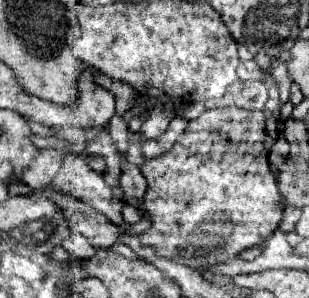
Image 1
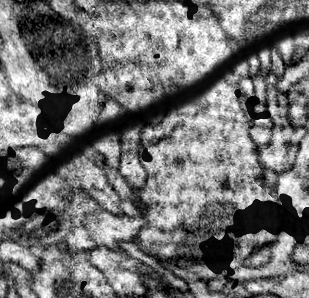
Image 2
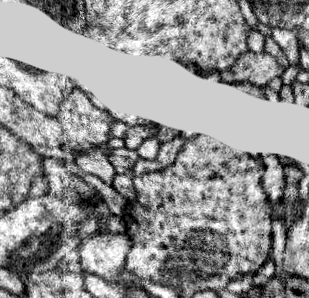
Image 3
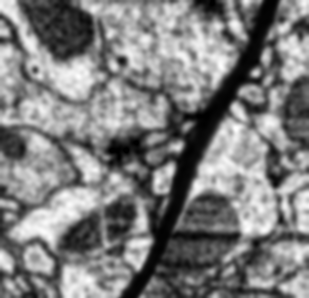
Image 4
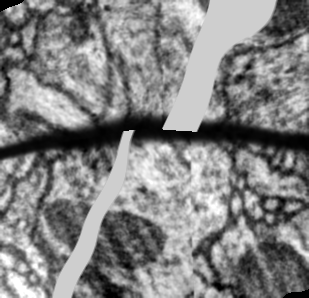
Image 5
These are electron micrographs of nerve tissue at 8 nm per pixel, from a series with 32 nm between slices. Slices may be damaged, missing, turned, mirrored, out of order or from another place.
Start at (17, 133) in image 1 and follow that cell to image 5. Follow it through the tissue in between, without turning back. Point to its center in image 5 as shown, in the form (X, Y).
(69, 54)

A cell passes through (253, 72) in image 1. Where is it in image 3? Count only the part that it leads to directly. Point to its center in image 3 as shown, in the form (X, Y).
(256, 39)

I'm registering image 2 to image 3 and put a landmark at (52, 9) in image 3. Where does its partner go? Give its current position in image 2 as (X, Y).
(62, 62)

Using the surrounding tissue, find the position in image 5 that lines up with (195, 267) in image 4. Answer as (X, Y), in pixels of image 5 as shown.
(60, 231)

